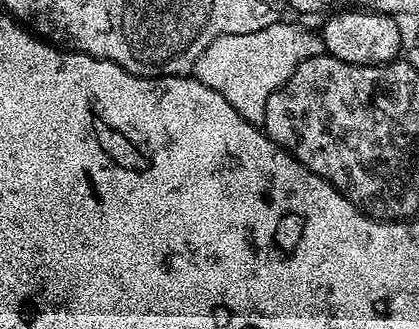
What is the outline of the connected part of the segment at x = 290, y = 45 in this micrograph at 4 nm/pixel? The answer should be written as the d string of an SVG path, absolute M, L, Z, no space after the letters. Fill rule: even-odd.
M280 21L257 33L237 33L236 35L218 35L197 57L193 78L209 89L217 89L245 121L262 124L265 117L265 105L277 89L293 77L297 65L314 55L324 54L323 36L318 30L310 31L299 23Z

